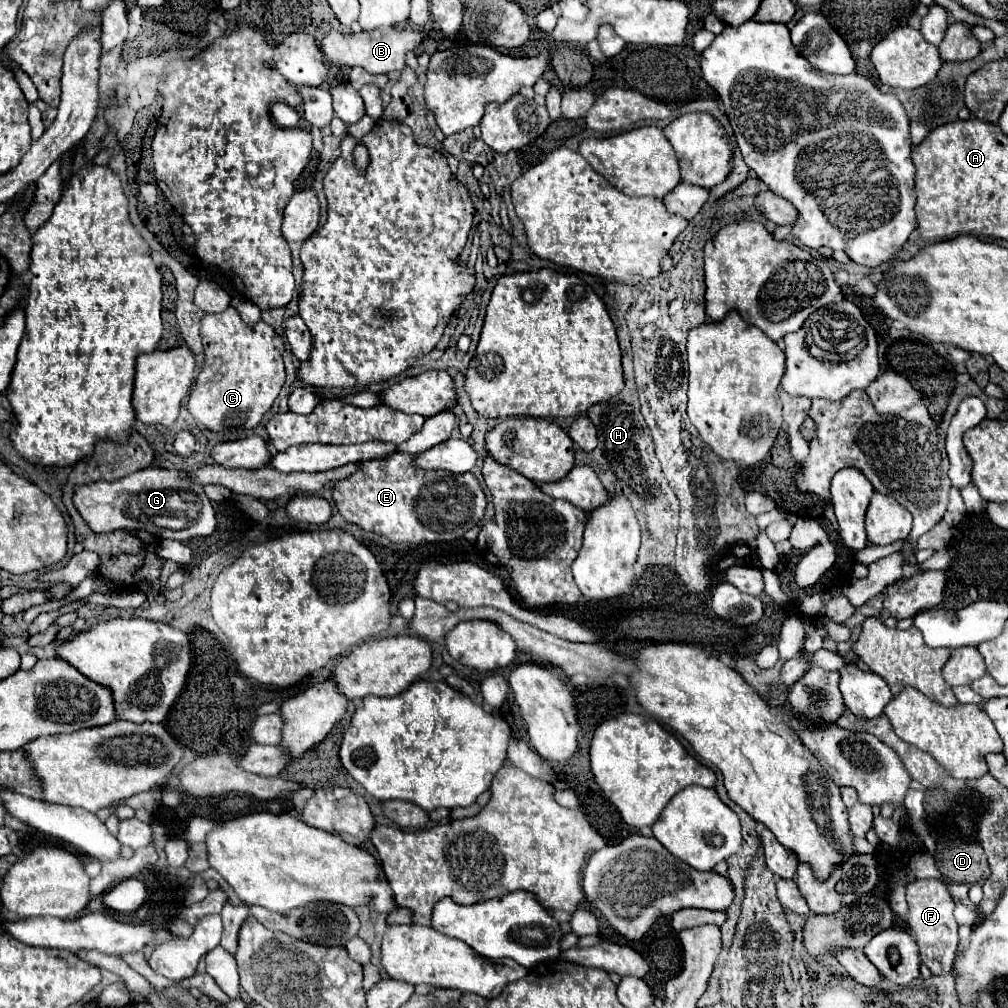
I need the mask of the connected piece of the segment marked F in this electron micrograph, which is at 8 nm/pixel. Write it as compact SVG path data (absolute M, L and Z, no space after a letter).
M916 879L908 883L906 899L908 899L906 925L920 947L922 963L932 971L932 975L950 973L958 945L958 923L954 919L954 901L948 893L946 883L940 883L936 879Z

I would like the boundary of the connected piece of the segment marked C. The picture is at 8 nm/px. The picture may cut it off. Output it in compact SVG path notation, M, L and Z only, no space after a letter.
M232 305L220 315L204 315L200 319L200 337L204 365L190 395L188 411L200 425L216 433L254 429L270 411L286 379L282 337L262 319L256 325L246 325Z

